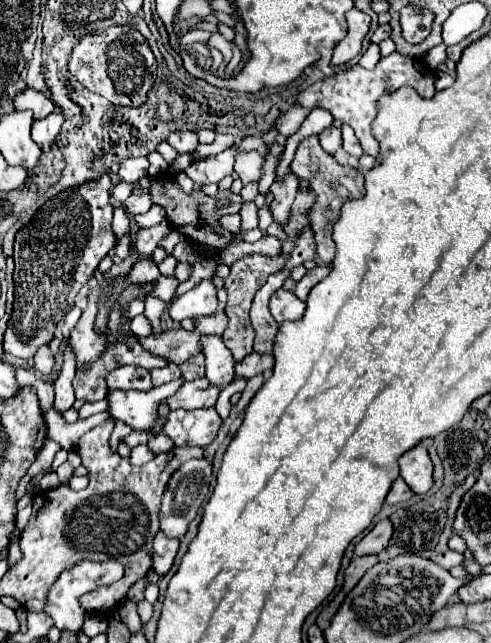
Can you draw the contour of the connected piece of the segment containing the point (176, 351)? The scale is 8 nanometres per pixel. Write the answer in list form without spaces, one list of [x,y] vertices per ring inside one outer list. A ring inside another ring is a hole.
[[[176,328],[176,330],[166,330],[160,336],[146,336],[146,338],[138,338],[140,344],[156,354],[156,356],[164,356],[174,364],[182,364],[184,360],[188,360],[190,356],[200,354],[200,334],[188,332],[184,328]]]

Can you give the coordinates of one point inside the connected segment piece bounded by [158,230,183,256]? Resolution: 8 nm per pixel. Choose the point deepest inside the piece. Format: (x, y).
(173, 238)

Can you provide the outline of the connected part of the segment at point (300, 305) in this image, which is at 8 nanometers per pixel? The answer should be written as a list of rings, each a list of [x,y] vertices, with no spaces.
[[[278,290],[272,298],[270,298],[270,312],[274,316],[274,320],[278,324],[282,322],[292,322],[292,320],[300,320],[304,316],[304,310],[306,310],[306,304],[296,298],[294,292],[288,292],[288,290]]]

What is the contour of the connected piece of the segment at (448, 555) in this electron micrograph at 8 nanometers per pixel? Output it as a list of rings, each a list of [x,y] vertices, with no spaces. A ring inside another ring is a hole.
[[[446,550],[446,552],[436,556],[436,562],[446,570],[450,570],[452,566],[458,566],[462,560],[464,560],[464,556],[460,552],[454,552],[454,550]]]

